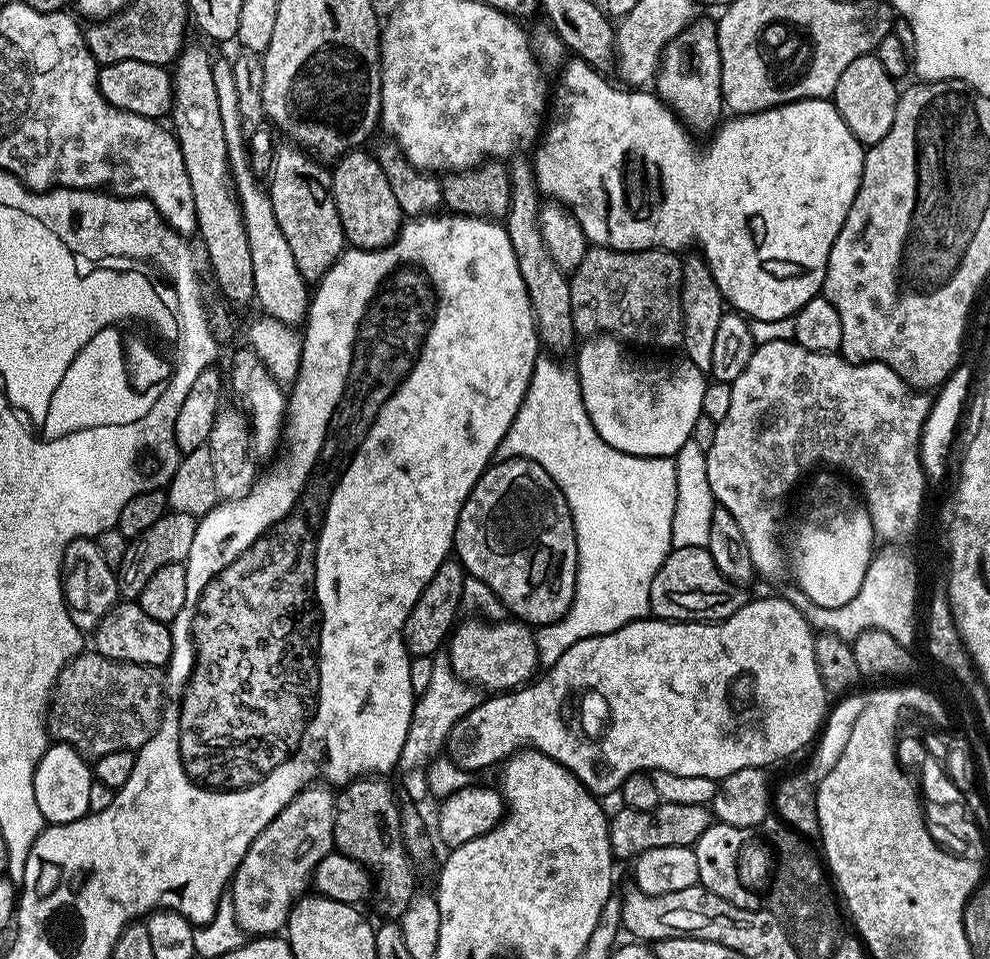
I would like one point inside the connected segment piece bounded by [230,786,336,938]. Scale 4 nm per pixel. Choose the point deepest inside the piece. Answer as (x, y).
(277, 871)

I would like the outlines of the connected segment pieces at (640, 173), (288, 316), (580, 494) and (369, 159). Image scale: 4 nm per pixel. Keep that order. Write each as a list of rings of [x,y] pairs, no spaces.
[[[579,58],[569,59],[559,69],[558,75],[560,75],[560,81],[554,84],[554,91],[550,96],[551,123],[547,125],[542,139],[535,145],[536,157],[531,157],[530,163],[541,193],[571,210],[572,217],[578,222],[578,226],[582,226],[589,245],[597,248],[613,248],[619,252],[641,252],[647,248],[659,248],[679,253],[680,248],[688,248],[692,243],[696,243],[700,247],[697,248],[699,255],[703,256],[704,261],[708,263],[710,274],[714,274],[714,282],[718,282],[718,290],[722,290],[725,301],[741,316],[752,320],[795,317],[796,312],[802,310],[806,302],[810,302],[810,298],[821,295],[834,238],[838,238],[846,222],[846,214],[850,214],[850,206],[862,182],[866,151],[865,145],[860,144],[858,138],[854,138],[854,134],[850,134],[850,126],[842,122],[842,114],[838,114],[831,99],[795,100],[789,104],[779,104],[777,108],[767,108],[765,112],[753,112],[750,116],[728,118],[732,120],[725,119],[711,133],[712,141],[709,142],[708,149],[700,153],[696,152],[696,144],[691,140],[693,137],[689,129],[680,123],[680,117],[651,91],[615,88],[610,81],[603,80],[600,77],[603,75],[591,64]]]
[[[232,60],[212,61],[212,73],[214,74],[214,90],[218,94],[218,114],[222,114],[222,134],[226,134],[226,150],[228,151],[228,166],[232,178],[232,184],[238,203],[242,222],[246,226],[246,242],[250,242],[250,259],[254,266],[254,294],[255,303],[260,304],[259,311],[270,318],[278,318],[278,322],[286,322],[293,326],[300,326],[308,319],[308,306],[310,303],[310,284],[302,278],[298,270],[298,262],[294,262],[294,253],[290,251],[290,245],[282,234],[282,226],[278,226],[278,217],[274,214],[274,206],[268,197],[268,189],[262,180],[254,174],[248,157],[248,142],[242,134],[242,121],[238,114],[237,83],[234,82],[234,70]]]
[[[542,354],[534,362],[534,374],[524,401],[514,422],[510,422],[510,430],[506,430],[506,438],[502,438],[495,459],[532,460],[542,466],[542,470],[554,478],[558,490],[562,490],[574,522],[578,546],[574,598],[564,617],[535,629],[541,665],[545,669],[552,668],[574,642],[610,634],[630,622],[645,619],[650,612],[650,586],[654,574],[658,574],[662,562],[673,549],[671,522],[678,485],[673,457],[631,456],[607,444],[598,434],[596,425],[590,422],[580,393],[577,369],[563,364],[555,355]]]
[[[368,150],[348,152],[335,161],[330,172],[330,187],[345,241],[354,248],[374,250],[384,248],[398,238],[406,217],[390,191],[390,182],[386,182],[382,166],[378,166],[371,151],[364,151]]]

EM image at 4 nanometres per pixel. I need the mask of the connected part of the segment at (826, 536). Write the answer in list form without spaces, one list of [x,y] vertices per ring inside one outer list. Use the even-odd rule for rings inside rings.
[[[863,503],[849,508],[844,504],[816,504],[792,532],[790,568],[796,571],[795,583],[818,606],[845,606],[862,589],[877,544],[872,519]]]

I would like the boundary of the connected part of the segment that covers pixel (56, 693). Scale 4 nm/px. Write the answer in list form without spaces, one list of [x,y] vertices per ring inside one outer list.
[[[85,650],[58,674],[46,713],[46,727],[53,741],[69,744],[85,758],[114,754],[118,750],[136,752],[156,733],[163,709],[164,681],[157,669],[111,660],[95,650]]]

